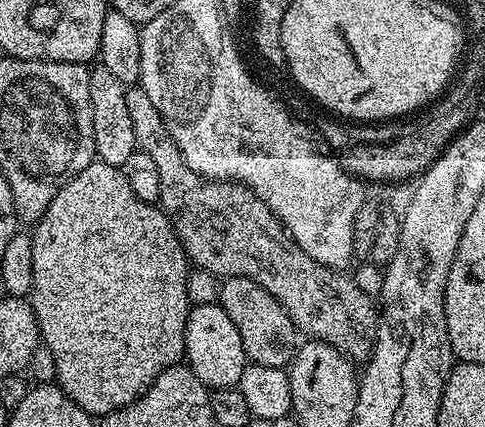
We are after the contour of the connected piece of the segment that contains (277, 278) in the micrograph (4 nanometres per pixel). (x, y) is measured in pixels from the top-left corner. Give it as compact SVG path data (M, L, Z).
M129 86L125 89L125 97L138 149L151 154L159 173L159 207L169 217L186 257L196 267L206 268L212 276L246 276L259 282L259 286L266 288L285 307L298 333L335 346L335 350L339 350L354 362L368 361L373 355L373 347L377 341L378 301L374 297L373 301L351 277L345 276L349 274L336 268L329 268L323 262L315 262L311 254L307 254L294 242L288 230L281 225L280 218L246 184L227 180L206 180L205 177L198 176L195 170L188 168L155 102L151 102L147 95L147 90L140 86Z

